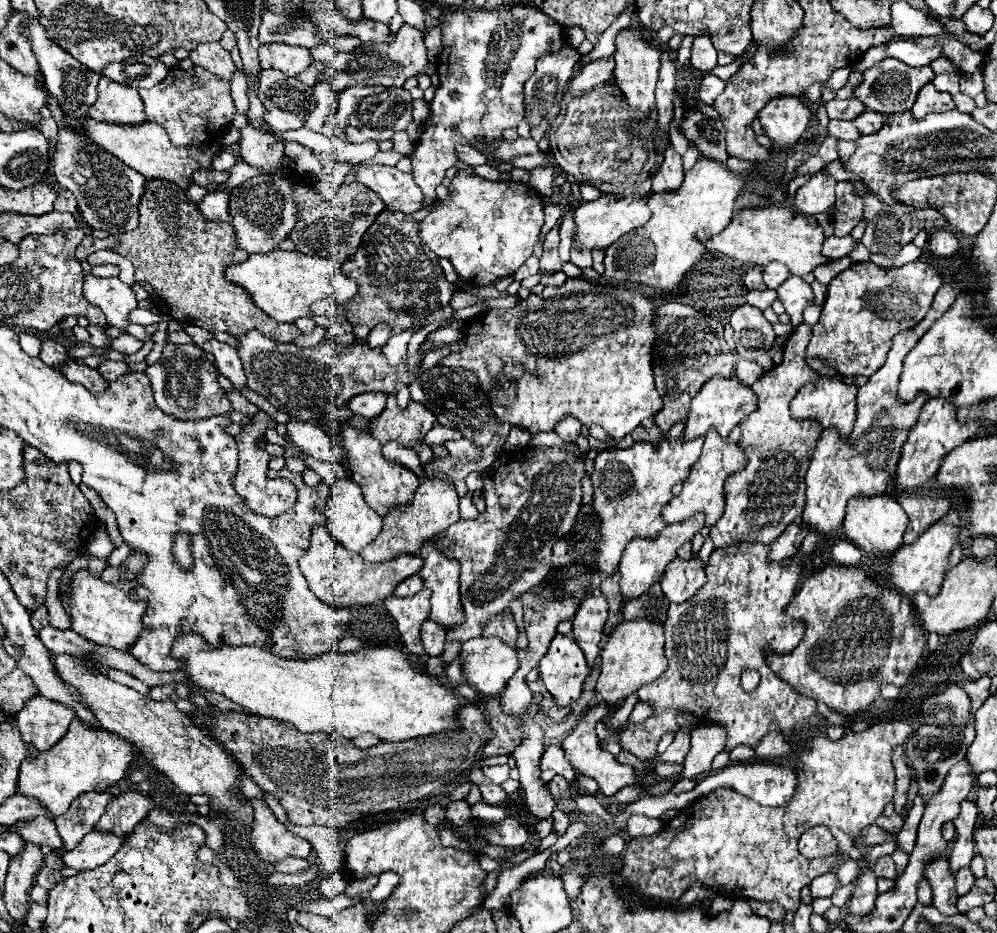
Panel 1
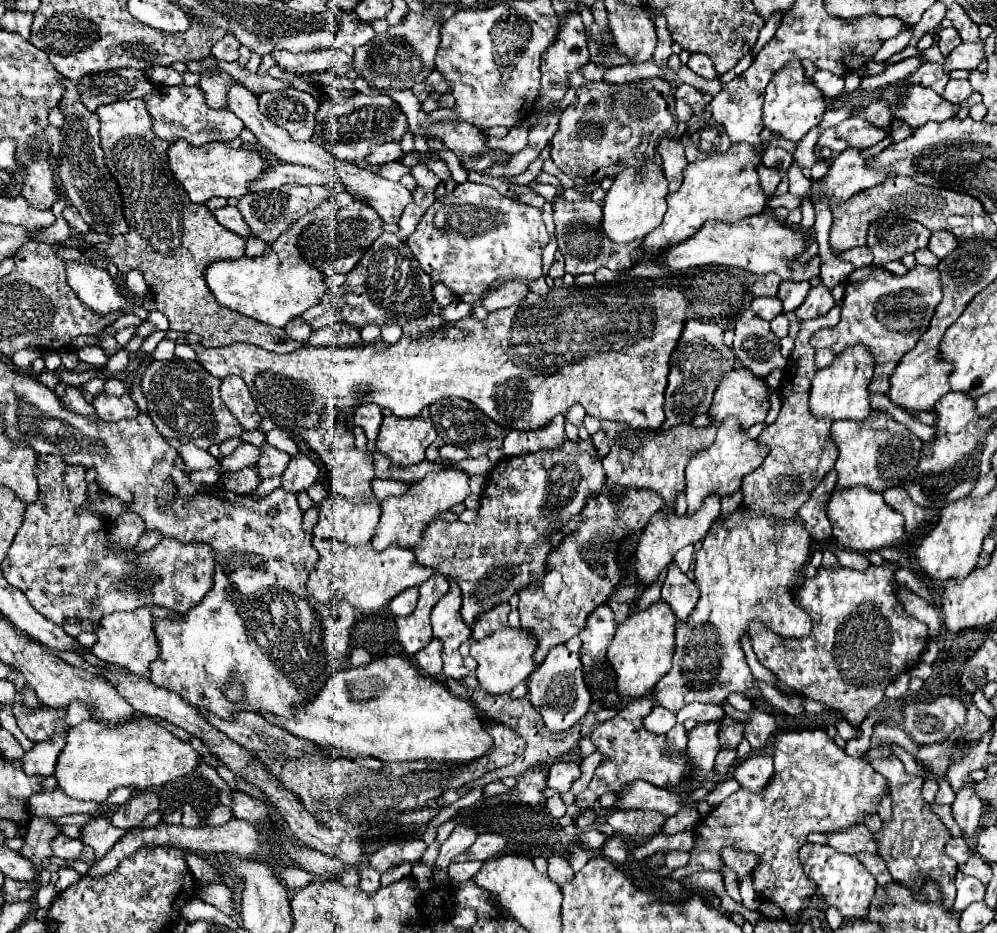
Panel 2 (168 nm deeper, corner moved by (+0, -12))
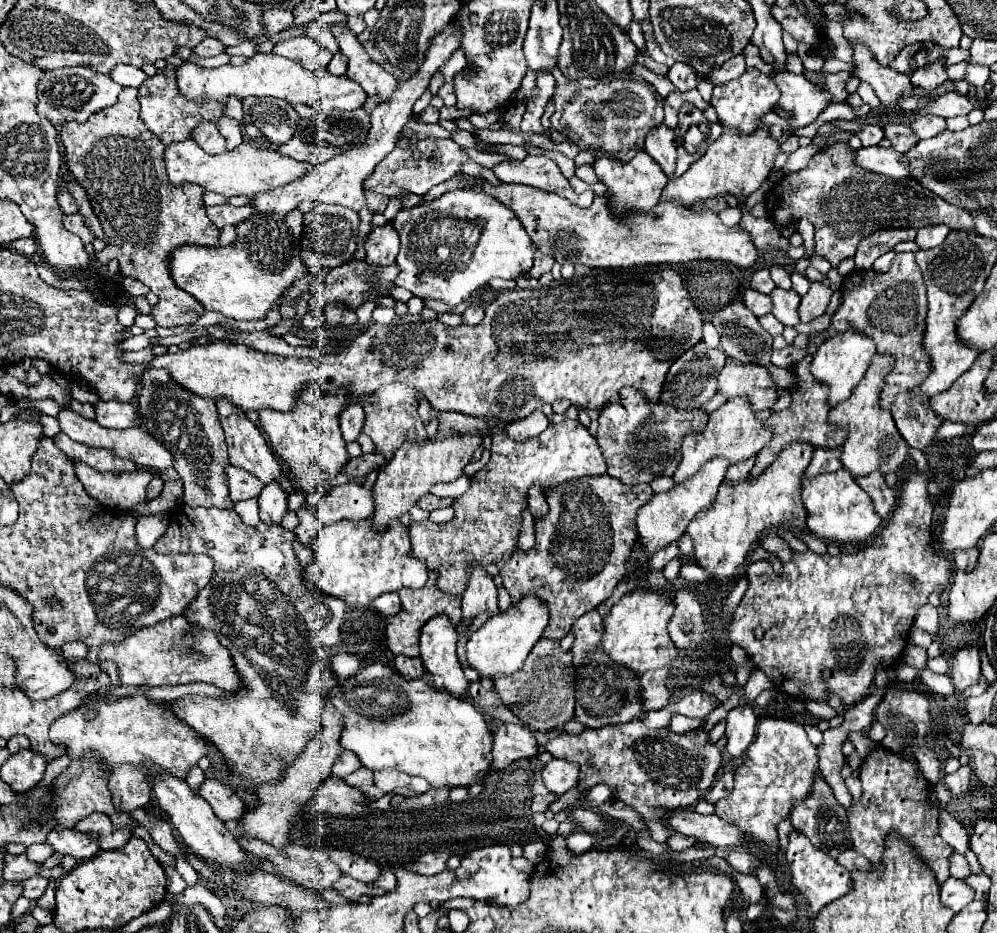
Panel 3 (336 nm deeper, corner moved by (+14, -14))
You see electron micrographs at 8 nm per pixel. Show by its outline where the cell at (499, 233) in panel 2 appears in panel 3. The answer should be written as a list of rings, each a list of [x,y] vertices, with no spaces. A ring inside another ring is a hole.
[[[448,191],[434,201],[424,201],[416,207],[402,209],[394,217],[394,227],[400,235],[400,253],[396,263],[400,267],[400,275],[396,277],[396,285],[408,289],[420,299],[436,299],[450,307],[466,301],[472,291],[480,285],[488,283],[492,277],[516,279],[522,273],[528,273],[534,261],[536,245],[522,227],[520,219],[510,211],[510,207],[502,205],[498,199],[482,193],[482,191]]]

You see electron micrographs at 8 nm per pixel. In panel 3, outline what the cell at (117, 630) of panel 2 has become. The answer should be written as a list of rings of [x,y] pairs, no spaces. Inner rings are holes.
[[[182,615],[138,629],[120,643],[102,643],[98,659],[116,663],[122,685],[180,685],[204,681],[224,691],[236,693],[242,689],[230,653],[218,643],[216,635],[212,631],[192,627]],[[188,631],[192,631],[192,637],[186,635]],[[190,647],[196,647],[196,653],[190,653]]]

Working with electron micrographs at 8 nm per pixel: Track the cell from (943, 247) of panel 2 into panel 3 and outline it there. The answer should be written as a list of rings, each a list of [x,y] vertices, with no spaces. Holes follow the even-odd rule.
[[[934,225],[934,227],[924,227],[924,229],[920,229],[918,231],[918,235],[916,235],[916,245],[920,247],[920,249],[934,249],[934,247],[938,247],[944,239],[946,239],[946,235],[950,233],[950,229],[946,229],[946,227],[942,227],[942,225]]]

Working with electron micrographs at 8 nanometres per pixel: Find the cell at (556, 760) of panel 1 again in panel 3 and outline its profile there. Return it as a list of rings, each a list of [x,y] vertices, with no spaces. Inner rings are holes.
[[[552,759],[542,769],[542,781],[544,781],[548,791],[552,791],[556,795],[562,795],[578,783],[578,771],[580,771],[580,767],[570,763],[570,761]]]

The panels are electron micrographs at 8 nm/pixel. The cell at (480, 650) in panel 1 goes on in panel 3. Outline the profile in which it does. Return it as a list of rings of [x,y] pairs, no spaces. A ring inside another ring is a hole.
[[[526,595],[520,603],[516,603],[516,607],[510,607],[508,611],[490,617],[476,633],[470,635],[466,643],[466,657],[470,667],[480,677],[490,679],[494,679],[496,675],[512,675],[514,671],[522,669],[528,653],[540,641],[546,623],[548,623],[546,605],[538,601],[534,595]]]

